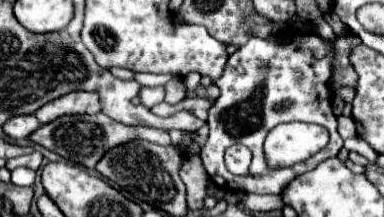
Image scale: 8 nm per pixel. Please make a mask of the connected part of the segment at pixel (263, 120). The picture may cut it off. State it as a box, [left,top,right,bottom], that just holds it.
[202,32,342,194]

